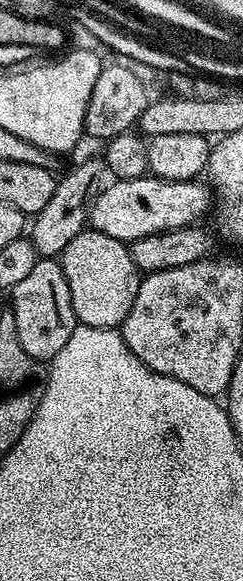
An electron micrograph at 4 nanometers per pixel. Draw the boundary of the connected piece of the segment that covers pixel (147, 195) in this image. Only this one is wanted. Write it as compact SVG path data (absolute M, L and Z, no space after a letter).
M144 177L141 179L115 179L94 196L89 208L89 227L122 243L130 245L134 239L189 227L200 222L203 214L213 207L213 192L199 179L169 181Z

